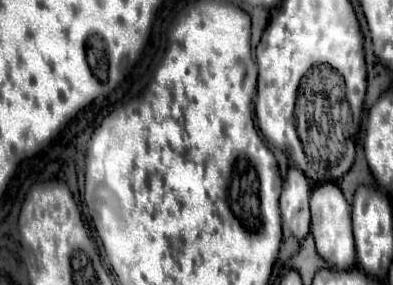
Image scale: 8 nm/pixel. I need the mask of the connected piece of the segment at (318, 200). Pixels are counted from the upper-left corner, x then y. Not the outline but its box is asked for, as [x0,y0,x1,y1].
[311,183,355,269]

